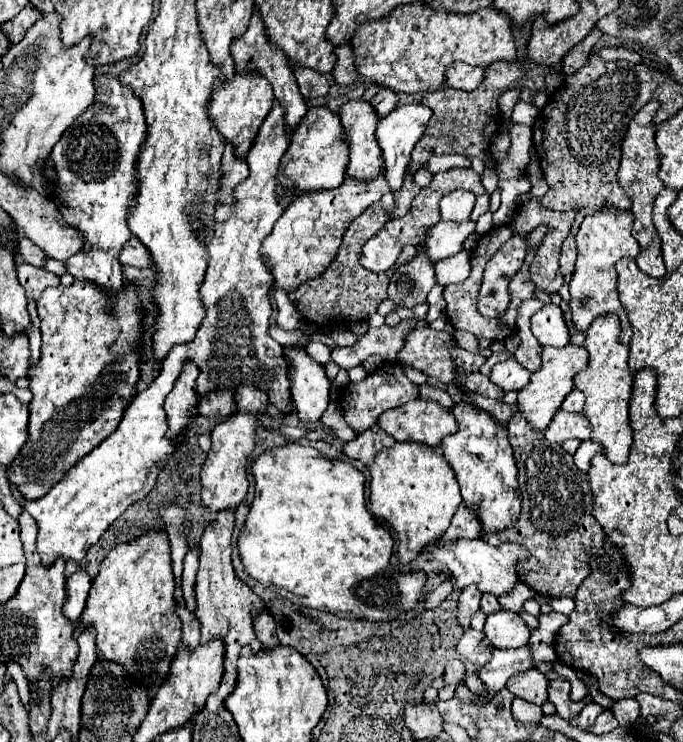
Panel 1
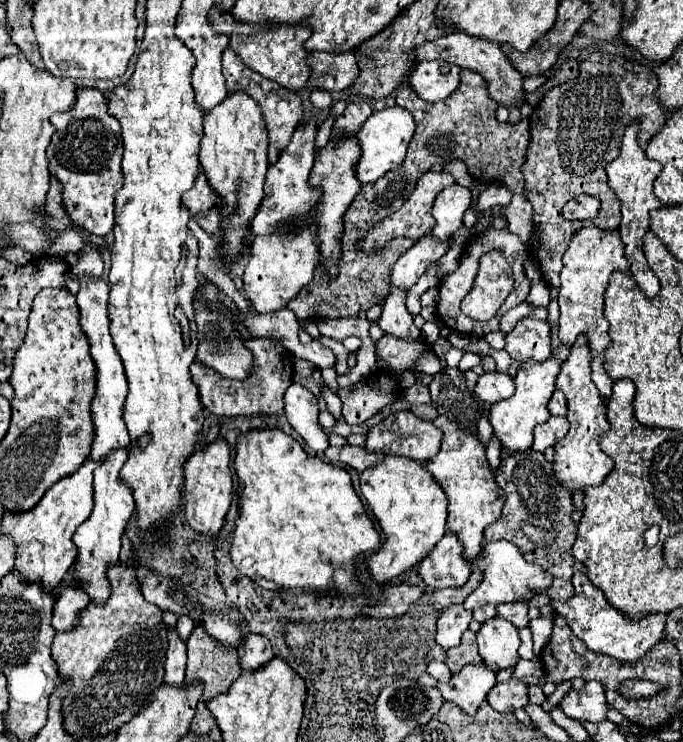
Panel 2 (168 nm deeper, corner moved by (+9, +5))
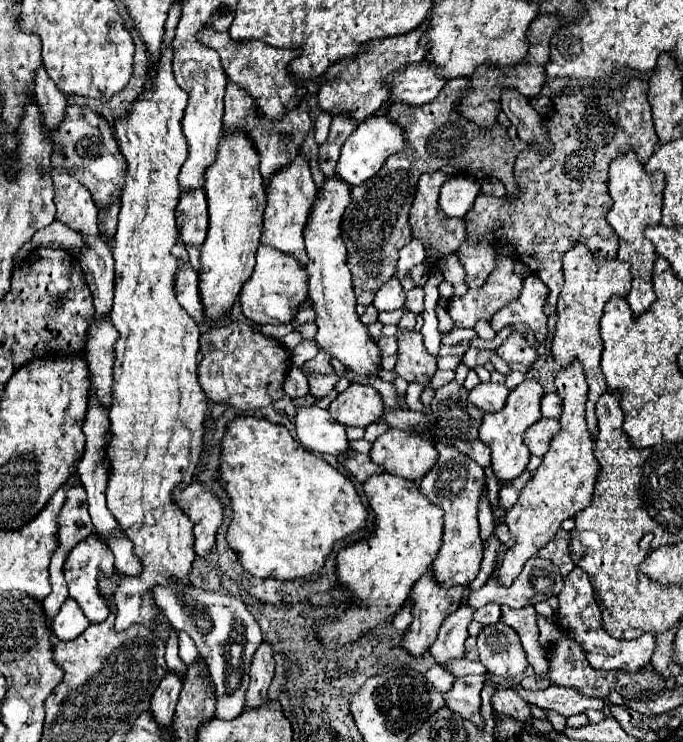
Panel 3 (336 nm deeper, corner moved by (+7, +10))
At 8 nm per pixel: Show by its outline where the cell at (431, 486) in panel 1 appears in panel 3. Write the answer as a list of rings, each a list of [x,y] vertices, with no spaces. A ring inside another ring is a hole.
[[[388,472],[374,474],[364,482],[364,494],[376,514],[376,530],[360,544],[346,546],[338,552],[338,578],[352,590],[352,598],[358,600],[358,610],[350,610],[336,622],[320,626],[318,634],[330,648],[352,642],[366,630],[392,618],[408,600],[414,582],[432,566],[442,546],[444,512],[420,492],[414,480],[404,480]]]

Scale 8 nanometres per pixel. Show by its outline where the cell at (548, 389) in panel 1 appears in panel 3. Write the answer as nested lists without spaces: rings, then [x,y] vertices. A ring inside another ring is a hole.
[[[528,378],[524,380],[520,386],[516,386],[512,390],[512,394],[506,400],[506,406],[498,412],[488,412],[484,414],[478,438],[482,442],[486,442],[492,448],[492,468],[496,472],[496,476],[506,482],[512,480],[516,476],[520,476],[526,468],[526,464],[530,462],[530,448],[524,444],[524,432],[542,418],[540,412],[540,402],[544,396],[544,388],[540,384],[540,380],[536,378]]]

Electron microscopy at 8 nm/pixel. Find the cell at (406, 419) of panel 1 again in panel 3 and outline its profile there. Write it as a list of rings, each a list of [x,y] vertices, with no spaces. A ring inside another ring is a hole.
[[[388,428],[372,444],[370,458],[382,464],[386,472],[418,482],[438,460],[438,450],[432,440],[418,432]]]

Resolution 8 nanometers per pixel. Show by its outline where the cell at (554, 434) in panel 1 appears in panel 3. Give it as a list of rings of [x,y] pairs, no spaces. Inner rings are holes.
[[[542,418],[526,430],[524,440],[526,440],[526,444],[534,456],[544,456],[548,446],[550,446],[550,440],[556,432],[560,432],[558,418]]]

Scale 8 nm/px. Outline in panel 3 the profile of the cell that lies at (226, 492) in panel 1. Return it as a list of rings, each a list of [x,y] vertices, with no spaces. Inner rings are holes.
[[[194,480],[192,484],[180,488],[176,500],[178,506],[194,522],[194,552],[198,556],[206,556],[214,546],[220,524],[224,522],[222,500],[200,480]]]

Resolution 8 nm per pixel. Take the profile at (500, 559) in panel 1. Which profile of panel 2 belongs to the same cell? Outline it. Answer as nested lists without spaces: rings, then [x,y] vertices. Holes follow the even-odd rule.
[[[494,541],[494,543],[484,545],[482,553],[476,557],[476,561],[472,565],[478,569],[484,569],[484,581],[464,601],[464,609],[468,609],[468,611],[474,611],[476,607],[486,605],[486,603],[500,605],[500,603],[530,601],[532,597],[546,593],[548,585],[552,583],[552,575],[548,571],[540,569],[538,565],[524,561],[520,549],[508,541]]]

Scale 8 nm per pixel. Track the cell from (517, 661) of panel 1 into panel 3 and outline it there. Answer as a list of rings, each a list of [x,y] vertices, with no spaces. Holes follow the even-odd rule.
[[[490,672],[480,674],[480,676],[464,676],[456,678],[452,684],[452,690],[448,690],[446,696],[446,706],[454,712],[458,712],[462,718],[472,720],[476,726],[482,726],[482,716],[480,716],[480,692],[484,682],[488,680]]]

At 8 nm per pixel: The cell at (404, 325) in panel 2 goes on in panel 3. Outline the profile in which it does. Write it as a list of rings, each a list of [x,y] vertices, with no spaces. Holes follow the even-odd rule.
[[[398,330],[398,362],[396,362],[396,374],[408,382],[422,382],[424,386],[438,370],[438,358],[428,354],[422,334],[412,330]]]

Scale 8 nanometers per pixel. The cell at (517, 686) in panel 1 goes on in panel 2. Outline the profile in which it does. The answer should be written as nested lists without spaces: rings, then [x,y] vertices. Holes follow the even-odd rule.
[[[516,679],[496,683],[488,693],[488,703],[498,713],[514,713],[528,703],[528,687]]]

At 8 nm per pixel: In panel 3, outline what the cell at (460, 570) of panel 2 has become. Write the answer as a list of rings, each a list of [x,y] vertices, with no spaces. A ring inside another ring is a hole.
[[[428,570],[420,580],[418,580],[418,584],[414,584],[414,588],[412,588],[412,596],[414,596],[414,610],[412,610],[412,614],[414,614],[414,620],[412,620],[412,624],[410,624],[410,628],[408,628],[408,632],[406,632],[406,636],[404,636],[404,648],[410,652],[410,654],[414,654],[414,656],[420,656],[420,654],[424,654],[424,650],[428,650],[430,648],[430,644],[436,640],[436,636],[438,636],[438,628],[442,626],[442,620],[450,614],[450,612],[454,612],[458,606],[460,606],[460,602],[462,602],[462,592],[464,592],[464,586],[452,586],[452,588],[444,588],[436,578],[434,578],[434,572],[432,570]]]

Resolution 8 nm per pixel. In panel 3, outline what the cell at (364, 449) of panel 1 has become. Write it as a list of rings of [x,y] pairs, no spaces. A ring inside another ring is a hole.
[[[350,450],[348,458],[346,458],[346,456],[340,456],[340,462],[342,462],[360,482],[364,482],[368,476],[372,476],[372,474],[378,470],[378,466],[370,460],[368,454],[360,454],[360,452],[354,452],[354,450]]]

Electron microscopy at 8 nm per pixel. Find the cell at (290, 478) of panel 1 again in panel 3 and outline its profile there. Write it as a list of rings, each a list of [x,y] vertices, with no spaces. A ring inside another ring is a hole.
[[[240,416],[228,424],[228,432],[222,440],[220,480],[230,494],[234,510],[234,520],[228,526],[226,540],[244,570],[256,578],[286,582],[318,574],[336,542],[366,528],[368,510],[350,478],[330,466],[324,458],[302,448],[290,436],[286,426],[274,424],[266,418]]]

